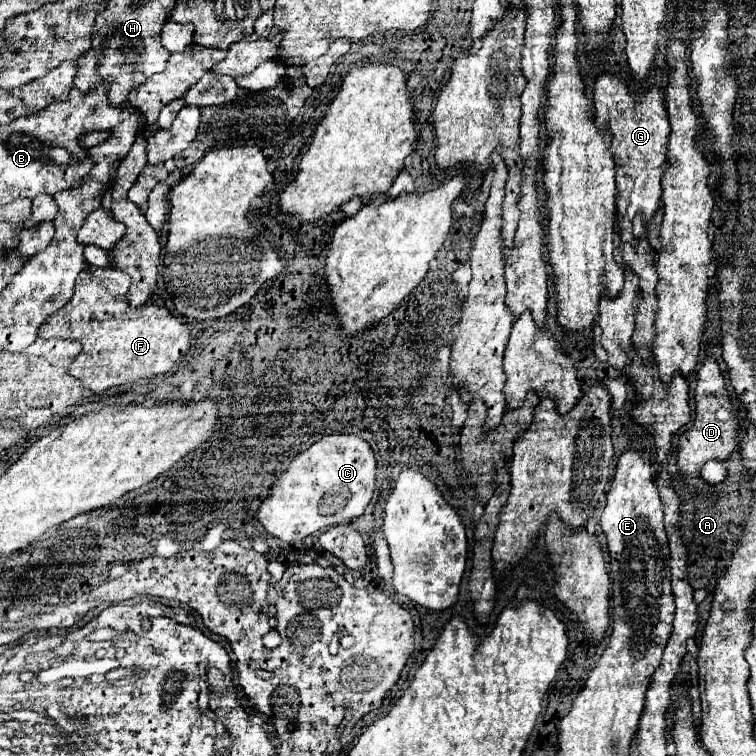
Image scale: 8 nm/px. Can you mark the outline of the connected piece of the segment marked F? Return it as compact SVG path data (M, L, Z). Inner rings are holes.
M87 265L77 277L71 301L39 327L39 337L67 337L83 345L83 351L71 363L69 373L93 393L103 393L113 385L129 385L139 379L163 375L171 371L189 349L187 327L171 315L167 307L155 303L145 307L129 305L129 285L129 275L119 269Z

